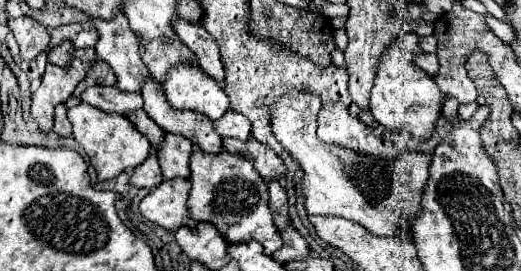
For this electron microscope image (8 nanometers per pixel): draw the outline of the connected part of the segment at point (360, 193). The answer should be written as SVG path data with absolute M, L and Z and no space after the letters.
M307 92L287 94L271 108L271 128L275 138L305 172L305 208L309 216L347 218L379 238L401 234L403 220L407 216L417 218L421 212L423 186L429 178L431 156L423 152L405 152L397 160L367 158L353 150L325 144L315 134L319 108L319 98Z

